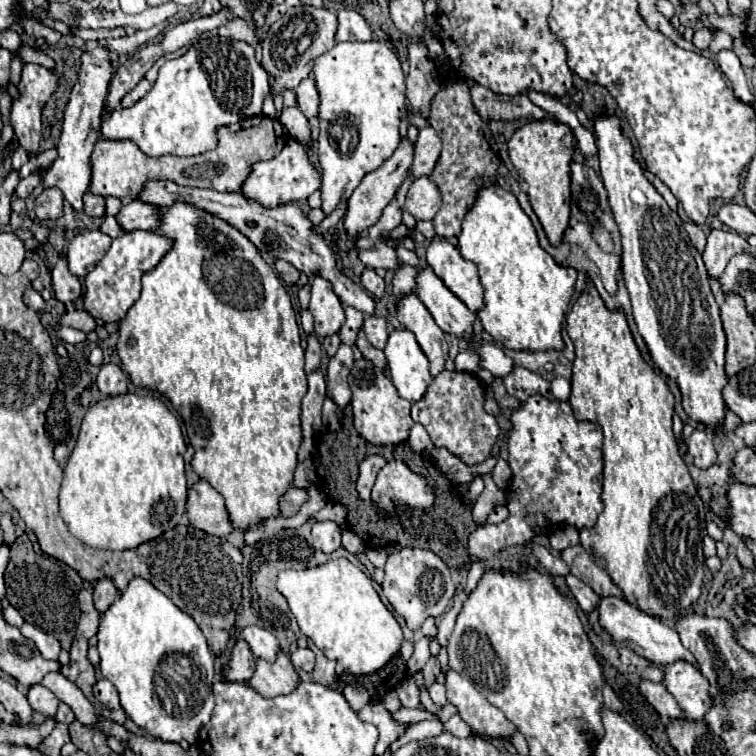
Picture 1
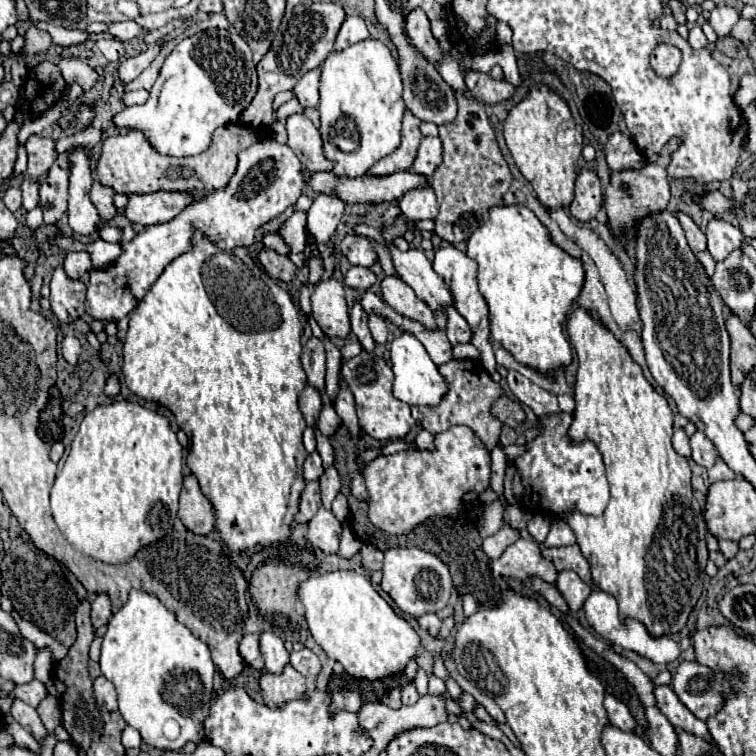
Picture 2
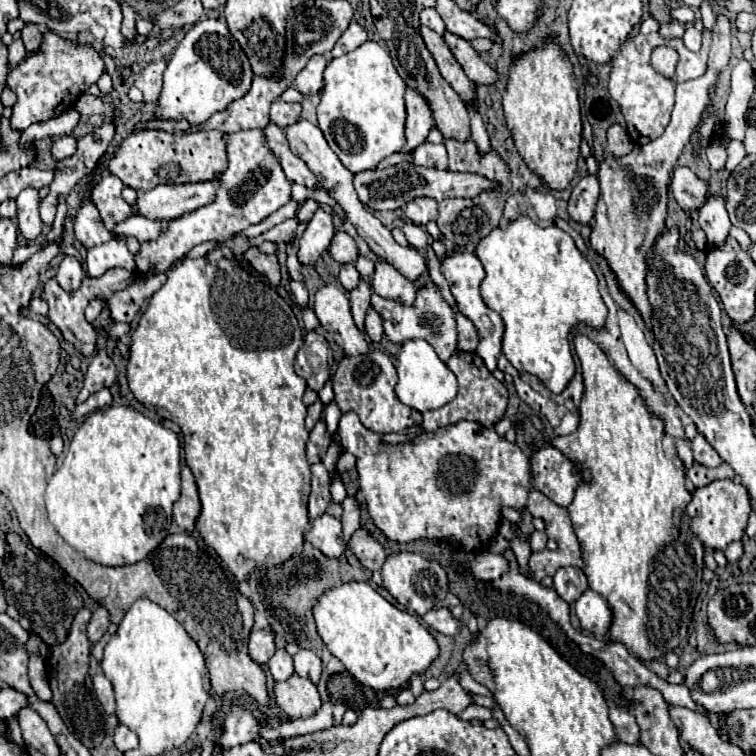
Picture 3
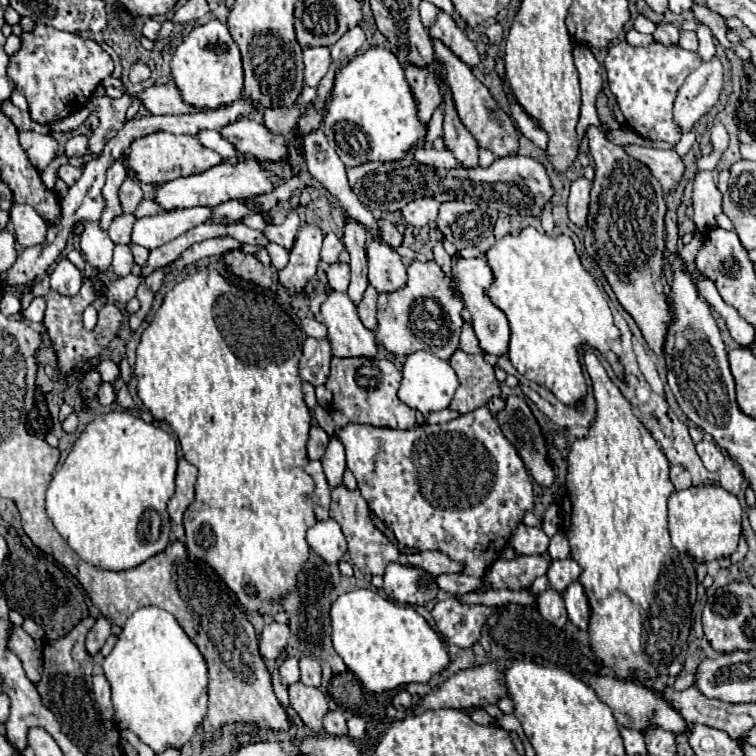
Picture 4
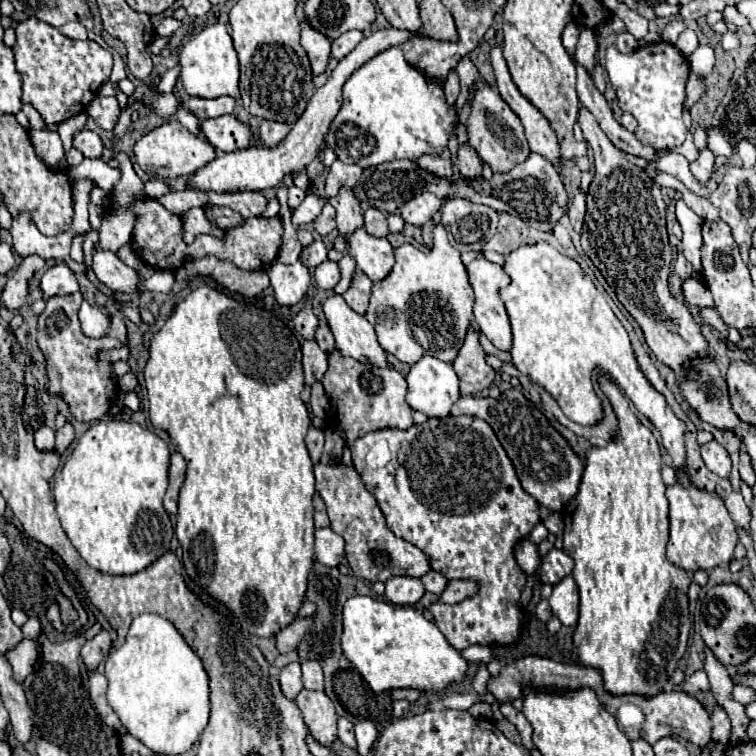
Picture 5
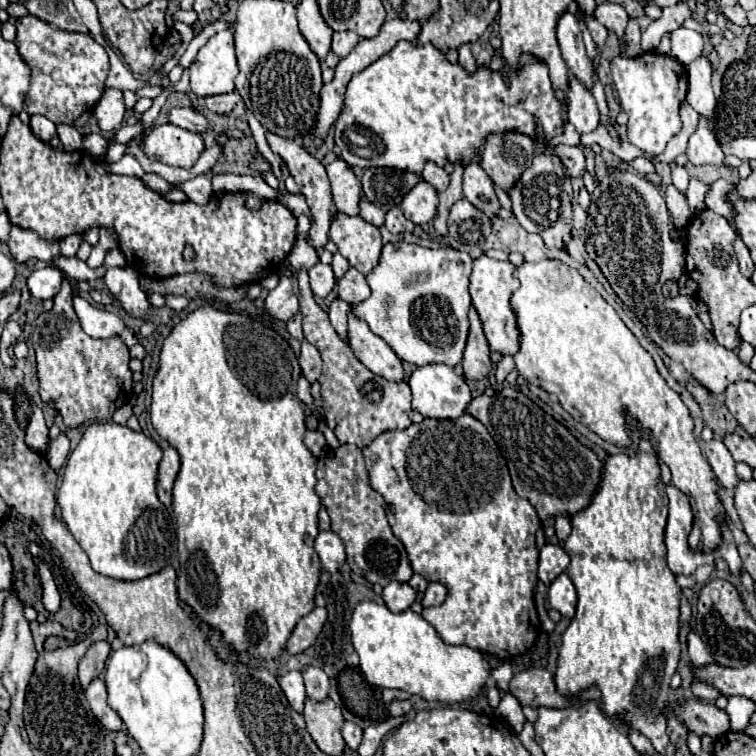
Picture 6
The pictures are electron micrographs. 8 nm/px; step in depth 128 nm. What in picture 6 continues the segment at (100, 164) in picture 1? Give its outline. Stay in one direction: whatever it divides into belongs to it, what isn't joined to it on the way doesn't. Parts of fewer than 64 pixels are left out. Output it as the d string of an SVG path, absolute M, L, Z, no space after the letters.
M158 124L144 140L144 152L148 158L168 166L192 168L204 152L200 134L188 132L174 124Z

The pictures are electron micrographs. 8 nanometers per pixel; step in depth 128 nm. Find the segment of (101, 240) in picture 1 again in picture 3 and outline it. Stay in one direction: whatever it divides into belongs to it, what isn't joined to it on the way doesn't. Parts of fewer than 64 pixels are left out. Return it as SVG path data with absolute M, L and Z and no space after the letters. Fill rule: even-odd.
M140 214L126 218L124 222L120 222L112 232L114 234L124 234L124 236L134 236L138 242L144 240L156 240L156 236L160 236L160 232L164 232L164 228L168 228L172 220L148 220ZM66 256L56 272L56 280L60 284L62 290L66 292L74 292L76 288L80 288L80 282L84 278L84 270L80 266L80 262L74 256Z

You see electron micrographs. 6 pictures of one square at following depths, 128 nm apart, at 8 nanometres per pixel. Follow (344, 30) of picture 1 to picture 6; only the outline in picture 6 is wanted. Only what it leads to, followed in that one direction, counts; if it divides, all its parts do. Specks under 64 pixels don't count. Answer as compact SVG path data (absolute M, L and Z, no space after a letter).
M334 32L332 50L342 58L342 56L348 56L358 42L360 42L360 36L354 32Z

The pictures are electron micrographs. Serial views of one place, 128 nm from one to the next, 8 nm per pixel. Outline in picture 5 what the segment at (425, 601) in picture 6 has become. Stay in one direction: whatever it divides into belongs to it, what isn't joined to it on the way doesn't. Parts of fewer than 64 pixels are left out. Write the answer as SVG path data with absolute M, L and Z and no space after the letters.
M450 580L444 588L444 592L438 596L438 602L458 604L468 596L474 596L476 592L478 592L478 586L472 580Z

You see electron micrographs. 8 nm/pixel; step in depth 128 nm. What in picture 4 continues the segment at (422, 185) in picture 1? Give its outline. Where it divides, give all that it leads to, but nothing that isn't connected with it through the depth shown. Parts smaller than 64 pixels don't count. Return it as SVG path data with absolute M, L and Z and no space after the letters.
M418 198L402 208L402 216L410 226L422 228L422 226L428 226L436 220L438 208L440 208L440 204L432 198Z

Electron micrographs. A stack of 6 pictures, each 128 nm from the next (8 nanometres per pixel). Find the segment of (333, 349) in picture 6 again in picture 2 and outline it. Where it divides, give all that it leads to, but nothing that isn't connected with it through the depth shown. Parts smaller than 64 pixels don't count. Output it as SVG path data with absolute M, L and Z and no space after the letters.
M362 350L358 356L354 356L342 364L340 376L354 396L360 426L368 436L372 436L380 442L386 442L386 440L404 438L408 434L408 430L414 426L414 418L410 416L410 406L392 396L394 374L382 356Z

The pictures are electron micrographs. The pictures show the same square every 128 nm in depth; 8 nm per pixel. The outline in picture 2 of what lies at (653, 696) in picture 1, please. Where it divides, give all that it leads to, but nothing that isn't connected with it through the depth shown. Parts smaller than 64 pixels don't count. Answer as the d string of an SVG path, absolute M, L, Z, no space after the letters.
M656 686L654 694L656 694L658 708L662 710L662 714L670 720L670 724L674 728L690 732L694 736L700 736L706 742L712 742L712 736L710 736L710 732L706 728L706 722L692 716L692 712L688 712L688 708L684 708L684 704L680 704L678 696L672 692L670 686Z

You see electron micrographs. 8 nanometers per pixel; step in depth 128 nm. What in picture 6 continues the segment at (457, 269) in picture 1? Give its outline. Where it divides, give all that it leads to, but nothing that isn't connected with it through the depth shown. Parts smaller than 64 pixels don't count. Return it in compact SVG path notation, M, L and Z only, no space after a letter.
M480 256L474 260L474 268L470 274L470 296L472 296L472 304L480 314L486 340L490 344L490 350L502 356L506 354L514 356L520 350L520 332L516 328L516 314L512 312L512 304L510 304L510 296L520 284L514 278L514 270L516 266L512 262L500 262L488 256Z

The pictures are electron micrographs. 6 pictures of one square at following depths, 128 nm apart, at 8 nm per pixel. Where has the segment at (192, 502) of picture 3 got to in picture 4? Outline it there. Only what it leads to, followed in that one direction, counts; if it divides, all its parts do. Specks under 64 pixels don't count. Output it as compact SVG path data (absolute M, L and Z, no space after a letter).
M178 458L178 472L176 472L176 490L172 498L168 500L168 512L170 520L176 524L182 524L184 510L194 500L194 484L196 484L196 466L186 462L184 458Z

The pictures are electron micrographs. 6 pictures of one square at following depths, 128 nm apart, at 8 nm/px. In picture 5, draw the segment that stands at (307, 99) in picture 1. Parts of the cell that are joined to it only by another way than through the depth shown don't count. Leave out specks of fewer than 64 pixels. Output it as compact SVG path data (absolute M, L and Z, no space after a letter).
M302 20L302 48L310 58L314 76L322 74L330 58L330 40L322 32L316 32L316 28L312 28L306 20Z

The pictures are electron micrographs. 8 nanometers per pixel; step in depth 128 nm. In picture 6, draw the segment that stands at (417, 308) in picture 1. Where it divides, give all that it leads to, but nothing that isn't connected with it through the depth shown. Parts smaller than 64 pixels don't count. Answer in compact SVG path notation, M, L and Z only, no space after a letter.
M334 212L330 222L330 240L338 246L338 252L350 262L350 266L360 270L362 274L368 274L378 264L382 252L382 238L378 228L368 224L362 216L348 216L344 212Z

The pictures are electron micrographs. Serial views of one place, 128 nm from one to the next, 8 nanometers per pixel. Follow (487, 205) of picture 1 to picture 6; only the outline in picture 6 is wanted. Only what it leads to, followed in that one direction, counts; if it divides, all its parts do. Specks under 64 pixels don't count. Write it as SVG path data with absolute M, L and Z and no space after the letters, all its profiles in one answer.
M526 260L514 276L520 280L520 288L512 294L522 338L520 350L514 356L520 376L548 394L556 394L562 408L574 420L610 444L630 448L634 430L650 430L650 436L656 440L658 458L672 472L672 484L690 500L694 512L694 526L688 536L690 548L702 552L720 548L720 522L726 520L718 496L720 484L702 456L688 408L658 374L652 356L640 346L616 310L564 262Z

